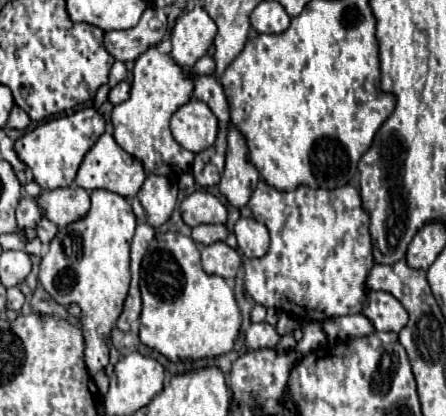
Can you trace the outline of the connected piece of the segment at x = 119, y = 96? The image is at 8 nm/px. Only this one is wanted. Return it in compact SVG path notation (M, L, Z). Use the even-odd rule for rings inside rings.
M119 82L117 86L113 86L113 88L109 90L109 102L111 102L111 104L121 104L121 102L125 102L125 100L129 98L129 90L131 90L131 86L129 86L127 82Z

